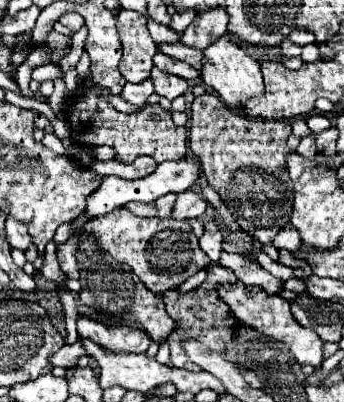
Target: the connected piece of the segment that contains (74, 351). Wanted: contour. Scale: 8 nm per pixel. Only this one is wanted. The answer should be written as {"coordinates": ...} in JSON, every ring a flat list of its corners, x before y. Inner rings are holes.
{"coordinates":[[75,342,75,344,65,344,61,350,57,350,53,356,51,356,51,366,61,366,61,368,71,368,81,356,85,354,83,350,83,344,81,342]]}

